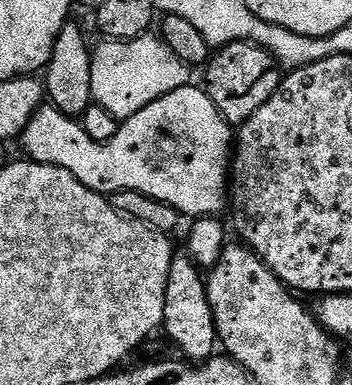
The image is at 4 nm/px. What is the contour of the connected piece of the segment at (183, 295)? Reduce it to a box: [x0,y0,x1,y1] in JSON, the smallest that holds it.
[162,251,220,362]

